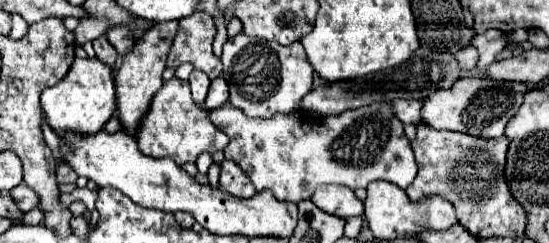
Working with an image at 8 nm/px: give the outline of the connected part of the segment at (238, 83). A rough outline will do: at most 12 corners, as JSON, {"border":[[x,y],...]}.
{"border":[[243,32],[223,46],[229,102],[249,118],[301,110],[301,42]]}

